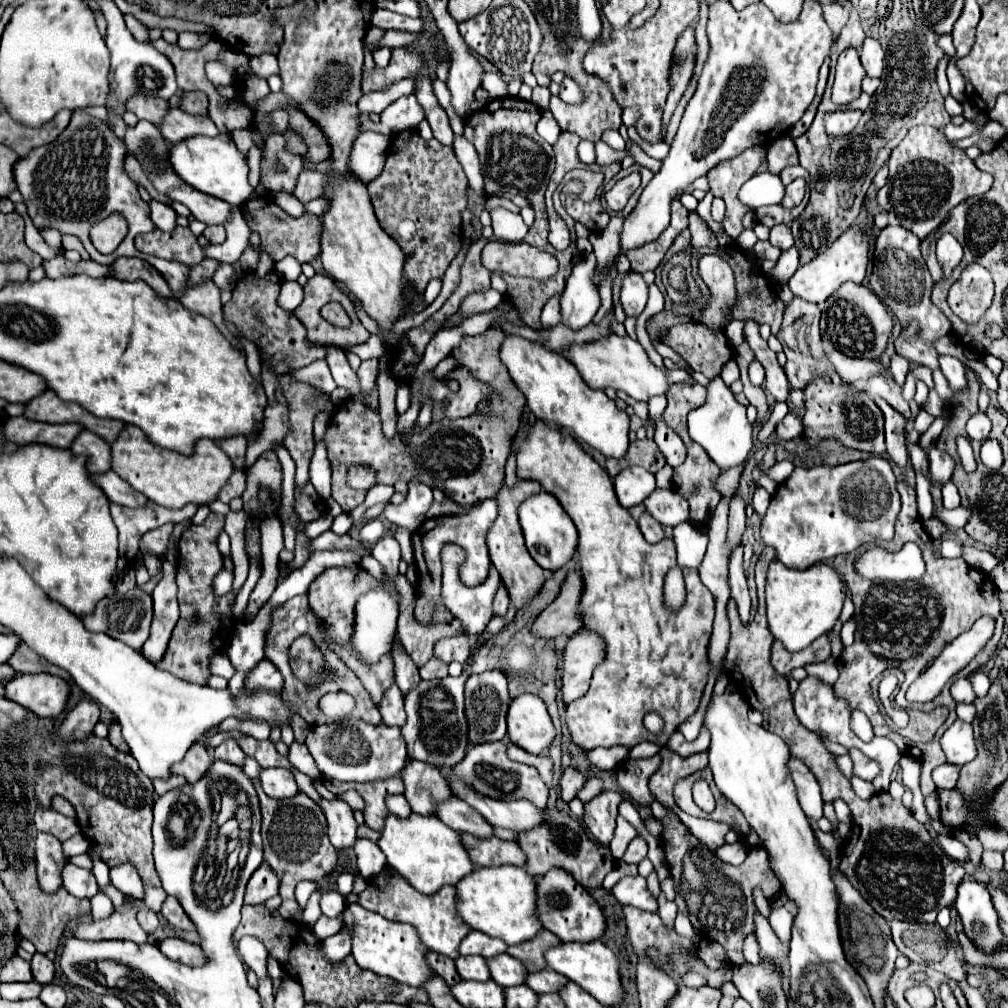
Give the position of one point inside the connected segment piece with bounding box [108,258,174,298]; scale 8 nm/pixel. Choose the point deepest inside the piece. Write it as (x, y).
(130, 269)

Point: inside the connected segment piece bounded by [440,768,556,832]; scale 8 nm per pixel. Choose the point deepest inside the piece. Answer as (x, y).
(520, 815)

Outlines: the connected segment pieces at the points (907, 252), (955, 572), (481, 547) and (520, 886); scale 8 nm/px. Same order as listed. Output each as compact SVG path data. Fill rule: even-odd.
M900 224L886 226L876 238L874 270L872 270L872 278L870 278L870 288L892 310L892 314L902 322L902 326L908 326L912 320L918 322L918 332L914 338L896 338L894 340L896 354L908 358L910 362L936 370L940 354L934 348L934 342L942 336L952 334L952 324L944 316L944 312L932 304L932 300L930 300L932 286L934 286L934 280L920 254L920 238L914 236L912 232L908 232Z
M898 480L898 494L900 494L901 509L898 514L898 522L896 522L896 536L890 542L880 542L880 546L888 552L898 552L906 542L910 542L910 540L916 542L922 548L922 554L926 556L924 582L916 582L906 588L902 588L902 586L888 588L884 584L878 586L874 582L868 582L854 568L854 562L864 552L864 546L850 552L850 554L840 554L834 560L834 568L842 574L846 586L852 594L852 602L856 606L854 618L858 622L854 644L850 648L844 648L838 658L840 678L834 684L834 694L838 698L846 700L852 710L862 710L870 718L876 736L886 736L886 738L894 740L896 744L898 744L898 734L894 734L886 726L884 716L878 712L878 704L872 698L870 682L878 674L882 674L884 670L898 666L902 662L906 668L918 666L918 676L920 676L934 662L934 658L944 650L944 646L950 644L962 632L970 630L972 624L980 616L984 616L984 614L994 616L998 620L996 634L984 646L984 650L964 668L964 672L958 674L958 678L964 678L970 672L974 672L976 668L984 666L992 658L996 644L1000 640L1000 634L1002 634L1002 626L1004 626L998 590L996 590L994 582L990 578L986 578L984 572L970 568L962 558L948 560L942 556L934 556L932 538L922 528L922 518L918 516L915 488L908 486L904 480Z
M482 500L478 508L464 516L440 516L434 520L426 520L414 534L412 534L412 546L414 546L414 560L420 574L420 590L432 598L435 605L434 617L427 626L438 623L451 623L454 619L452 613L444 606L441 596L442 562L440 552L446 544L456 544L466 548L466 562L460 572L460 578L466 586L478 586L488 576L488 546L486 546L486 534L492 528L494 520L498 516L498 502L496 500ZM430 524L430 526L428 526Z
M476 868L474 874L462 878L456 884L456 890L458 912L472 930L480 930L492 938L500 938L508 946L532 940L540 930L544 930L542 922L536 916L536 882L534 876L524 872L524 868Z

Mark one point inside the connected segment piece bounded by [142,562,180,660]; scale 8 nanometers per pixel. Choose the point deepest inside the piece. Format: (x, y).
(166, 613)

